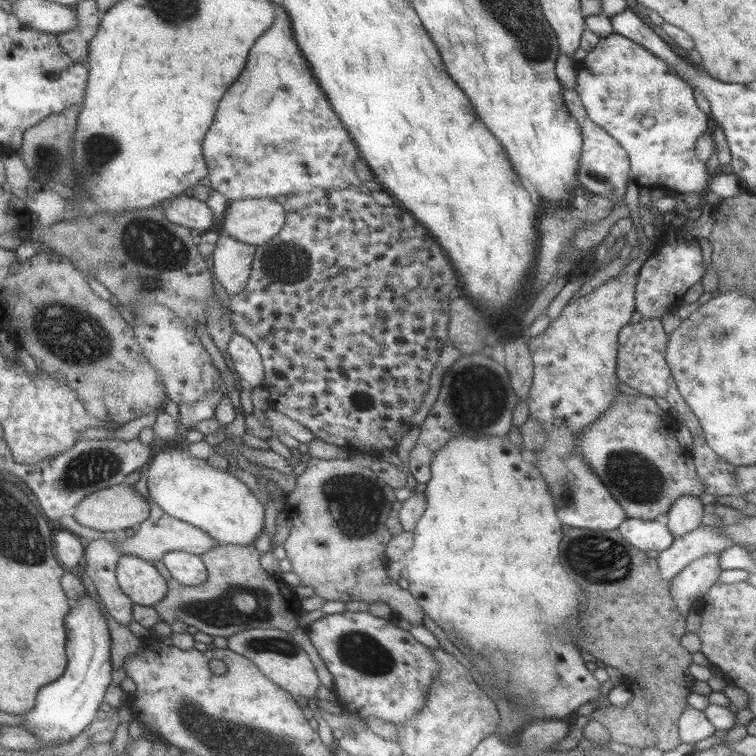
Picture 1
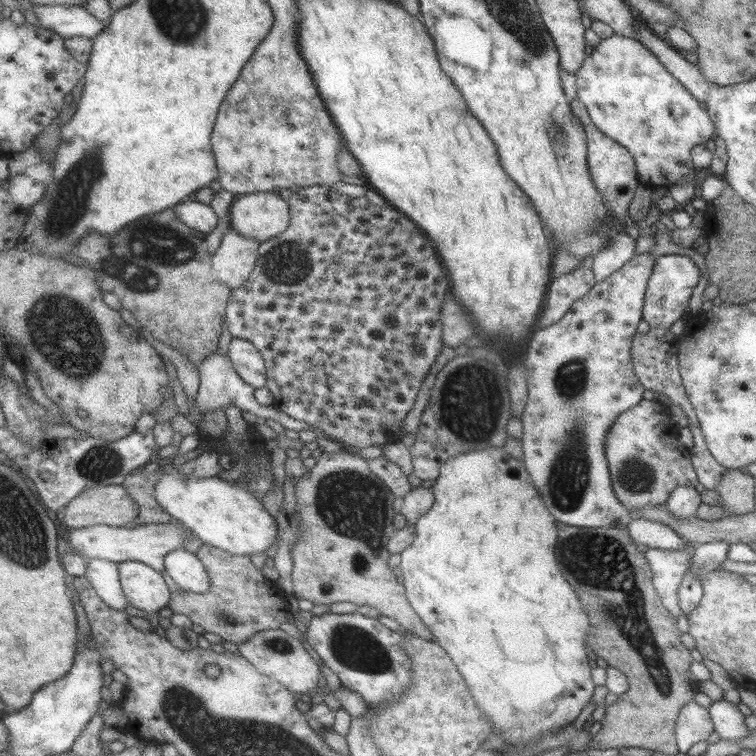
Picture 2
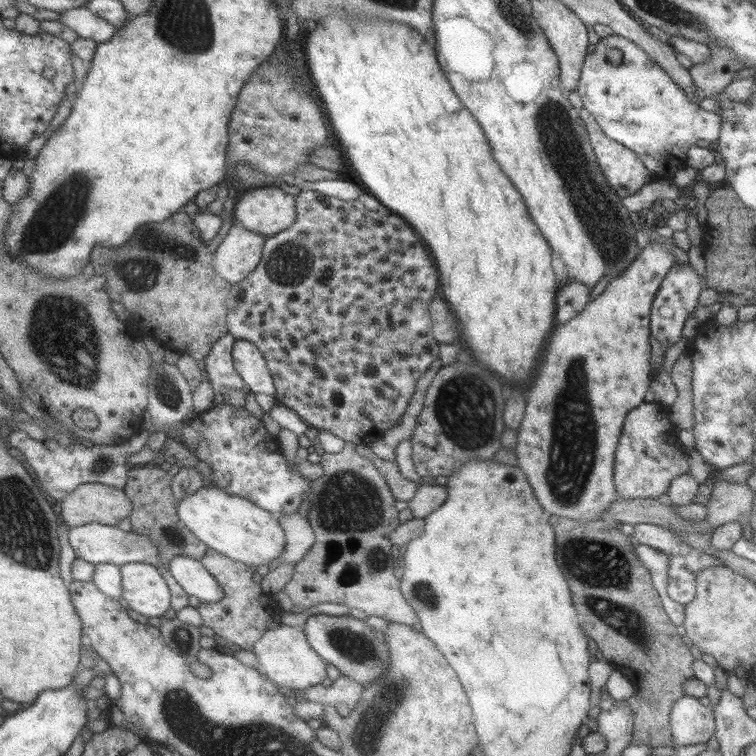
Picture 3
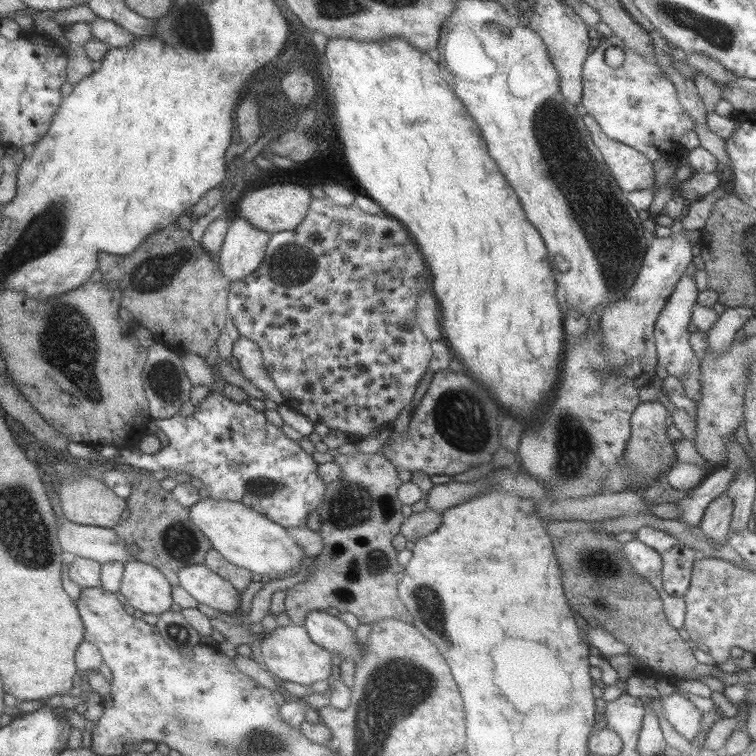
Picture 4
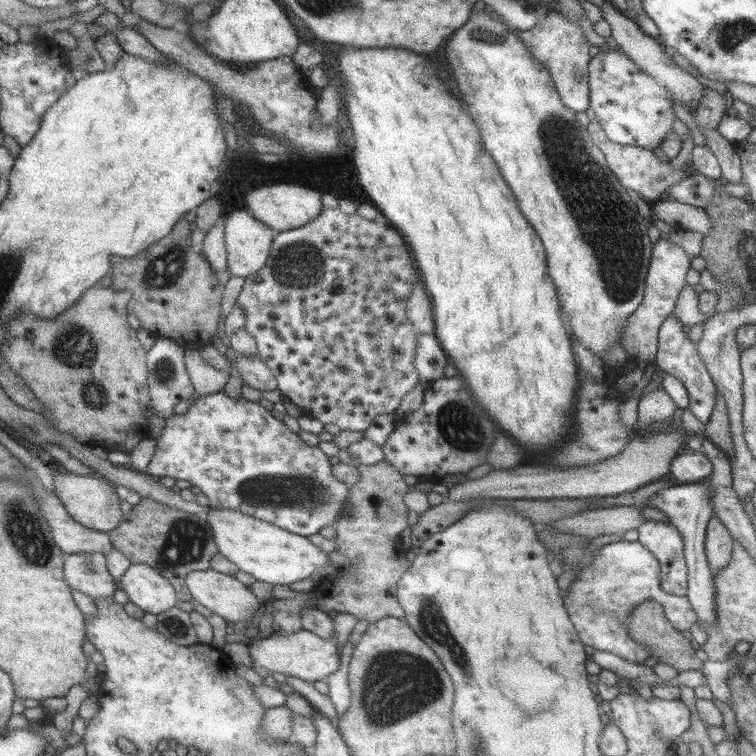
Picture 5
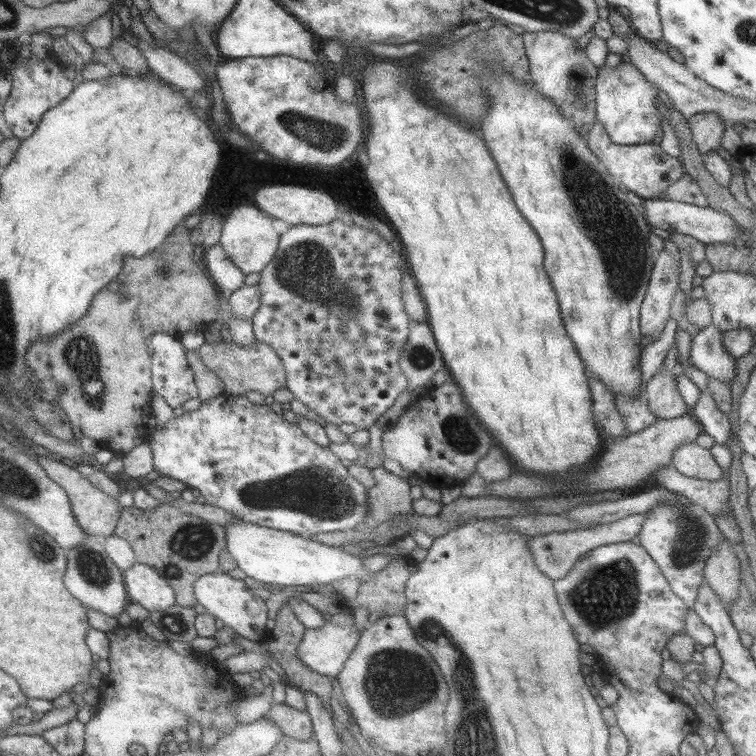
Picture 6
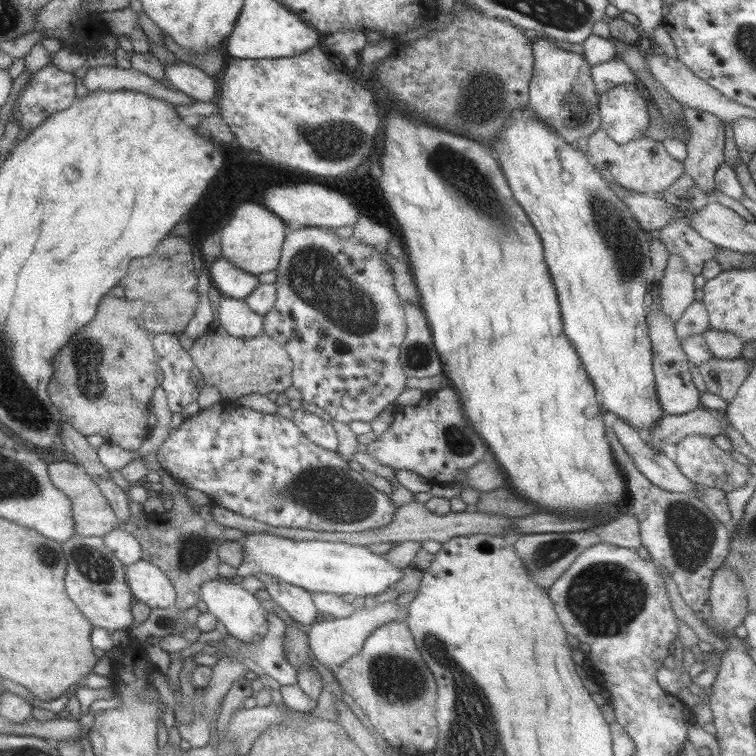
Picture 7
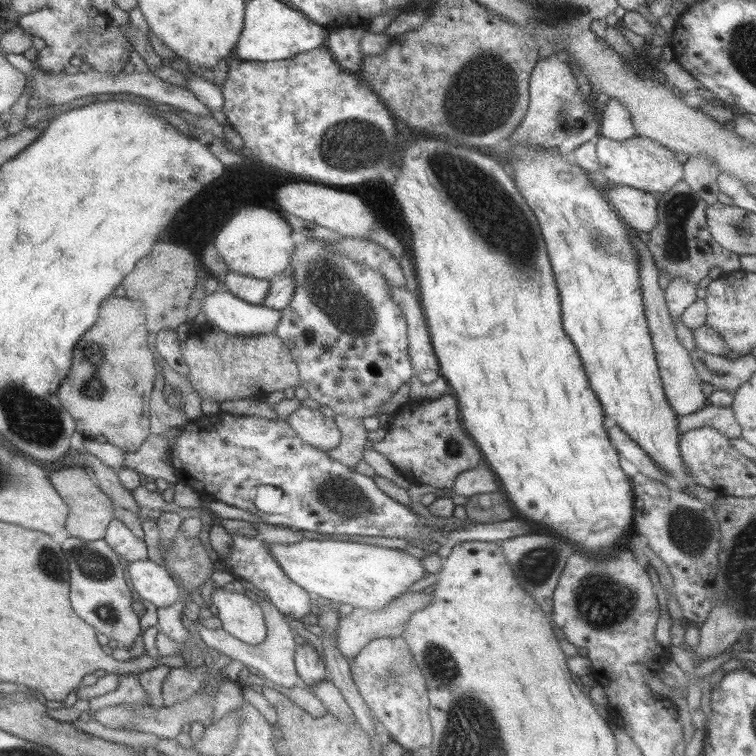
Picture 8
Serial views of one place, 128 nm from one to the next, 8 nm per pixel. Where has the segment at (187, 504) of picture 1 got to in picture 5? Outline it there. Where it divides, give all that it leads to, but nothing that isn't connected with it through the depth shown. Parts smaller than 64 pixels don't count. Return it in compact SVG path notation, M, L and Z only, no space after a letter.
M208 506L205 520L212 527L218 552L236 564L240 570L254 576L256 580L269 582L272 585L290 585L304 578L310 578L312 574L331 565L328 553L310 542L308 537L288 532L270 522L258 520L250 514L244 514L242 510Z

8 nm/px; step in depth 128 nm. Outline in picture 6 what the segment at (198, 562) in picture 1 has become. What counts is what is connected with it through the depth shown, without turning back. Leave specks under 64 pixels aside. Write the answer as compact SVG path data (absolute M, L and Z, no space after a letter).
M226 572L204 574L194 582L194 592L197 602L207 609L210 615L225 623L230 632L235 632L249 641L263 642L264 635L270 629L267 602L256 596L244 580L233 578Z

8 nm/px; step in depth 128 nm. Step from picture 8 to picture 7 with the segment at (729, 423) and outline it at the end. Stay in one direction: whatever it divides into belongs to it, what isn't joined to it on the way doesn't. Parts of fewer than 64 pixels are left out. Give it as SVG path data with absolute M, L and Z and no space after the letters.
M698 408L686 414L665 414L660 422L652 428L652 432L644 435L644 441L656 449L663 451L667 444L680 442L688 435L706 435L709 437L724 434L728 424L725 411Z

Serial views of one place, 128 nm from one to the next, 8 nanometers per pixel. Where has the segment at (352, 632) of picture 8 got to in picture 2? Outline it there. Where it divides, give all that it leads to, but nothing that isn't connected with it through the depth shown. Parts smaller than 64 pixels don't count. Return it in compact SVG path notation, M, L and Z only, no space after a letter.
M264 630L238 646L239 654L246 661L249 661L261 674L278 682L284 688L300 694L312 690L312 688L318 688L321 677L321 668L318 666L318 662L310 656L300 640L292 638L284 630Z

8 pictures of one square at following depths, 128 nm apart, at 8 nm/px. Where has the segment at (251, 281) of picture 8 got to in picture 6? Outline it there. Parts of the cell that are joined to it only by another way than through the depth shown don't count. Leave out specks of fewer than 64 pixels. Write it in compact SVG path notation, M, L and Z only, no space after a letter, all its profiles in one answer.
M220 242L204 250L204 265L218 288L234 292L244 284L246 274L240 271L226 255Z

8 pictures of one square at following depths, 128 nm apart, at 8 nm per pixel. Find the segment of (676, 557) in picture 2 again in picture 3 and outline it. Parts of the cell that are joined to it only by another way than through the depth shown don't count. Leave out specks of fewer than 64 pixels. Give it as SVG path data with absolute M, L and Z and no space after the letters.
M638 544L635 550L640 562L650 571L651 580L661 597L665 614L670 617L674 626L681 626L685 620L685 606L675 602L667 594L670 558L664 552L645 544Z

